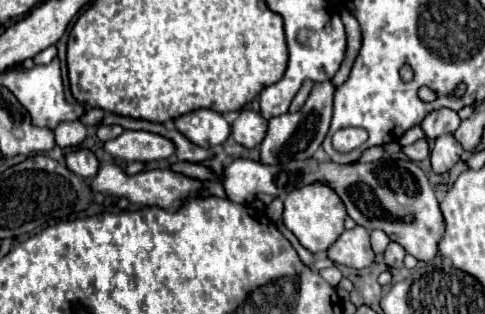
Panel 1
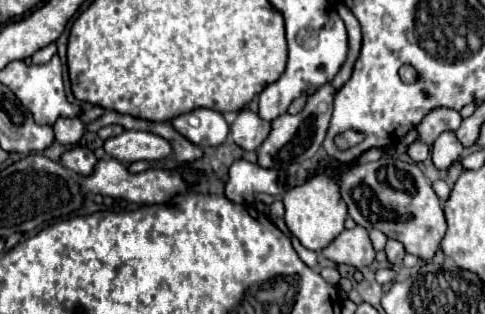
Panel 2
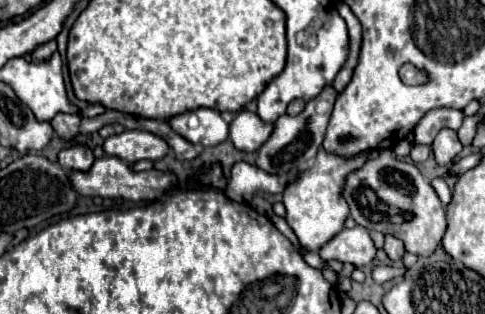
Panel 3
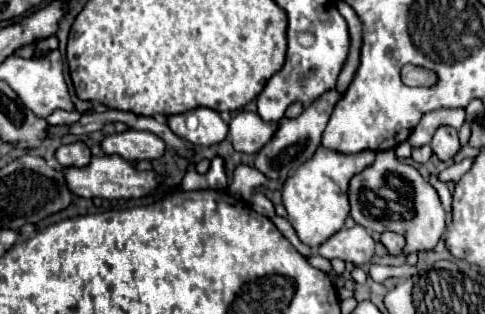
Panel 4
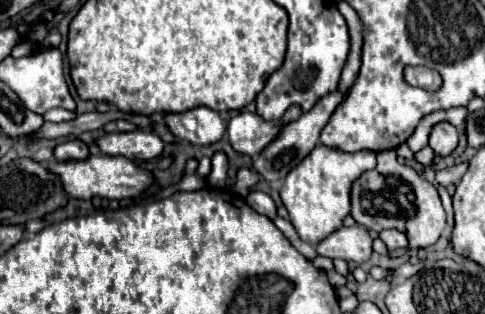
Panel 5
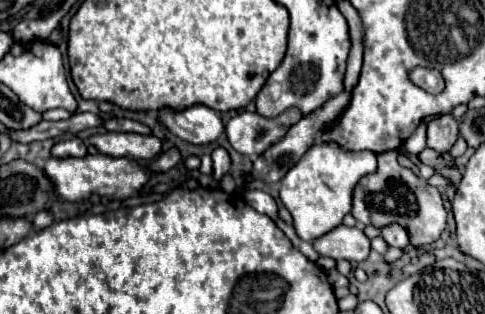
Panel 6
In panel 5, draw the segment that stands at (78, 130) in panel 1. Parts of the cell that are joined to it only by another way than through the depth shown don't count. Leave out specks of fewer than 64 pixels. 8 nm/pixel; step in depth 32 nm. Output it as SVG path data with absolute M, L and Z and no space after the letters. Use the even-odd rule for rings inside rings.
M54 108L52 112L44 114L44 120L46 122L68 122L68 120L74 120L76 116L78 116L76 112L68 112L64 108Z

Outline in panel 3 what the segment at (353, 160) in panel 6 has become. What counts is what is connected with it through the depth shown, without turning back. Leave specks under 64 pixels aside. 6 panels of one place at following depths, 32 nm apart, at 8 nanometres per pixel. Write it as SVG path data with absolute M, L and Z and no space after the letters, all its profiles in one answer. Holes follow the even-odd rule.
M324 150L318 152L316 162L312 168L300 172L300 176L284 190L284 206L286 206L286 222L294 230L296 238L306 250L318 252L324 244L328 244L338 232L344 230L344 220L348 218L348 204L342 198L344 176L348 172L360 168L368 160L368 154L360 154L354 158L340 158L332 156Z

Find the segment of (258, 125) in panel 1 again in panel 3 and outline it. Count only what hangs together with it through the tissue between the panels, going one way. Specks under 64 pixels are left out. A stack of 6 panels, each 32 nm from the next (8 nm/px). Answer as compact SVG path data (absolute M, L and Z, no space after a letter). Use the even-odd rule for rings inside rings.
M240 110L230 124L230 138L238 150L256 152L272 134L272 124L250 110Z

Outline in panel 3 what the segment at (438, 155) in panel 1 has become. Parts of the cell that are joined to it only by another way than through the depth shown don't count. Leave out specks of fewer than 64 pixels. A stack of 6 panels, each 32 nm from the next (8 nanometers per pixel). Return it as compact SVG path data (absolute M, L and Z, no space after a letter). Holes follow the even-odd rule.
M446 128L442 130L436 140L432 142L432 154L434 154L434 160L438 166L448 166L450 162L456 160L456 156L462 152L462 144L456 136L454 130Z

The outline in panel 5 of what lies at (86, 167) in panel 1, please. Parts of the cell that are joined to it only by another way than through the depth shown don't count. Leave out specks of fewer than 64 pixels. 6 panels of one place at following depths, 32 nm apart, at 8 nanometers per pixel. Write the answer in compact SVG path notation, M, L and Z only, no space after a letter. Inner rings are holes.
M72 140L72 142L62 142L56 150L54 150L54 158L58 162L78 162L78 160L86 160L90 156L88 146L82 140Z

